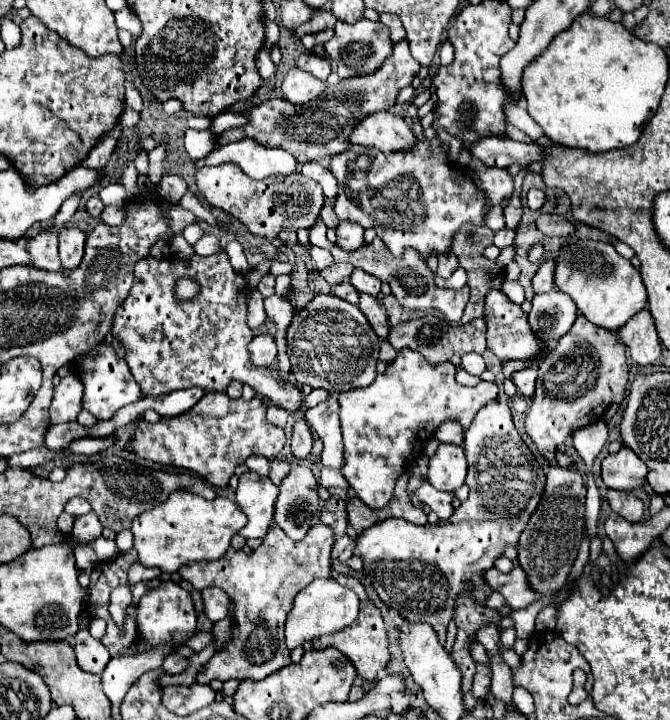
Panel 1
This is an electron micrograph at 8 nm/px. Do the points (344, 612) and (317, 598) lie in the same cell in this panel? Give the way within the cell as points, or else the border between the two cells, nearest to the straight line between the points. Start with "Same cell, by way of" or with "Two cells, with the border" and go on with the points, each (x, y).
Same cell, by way of (330, 606)

